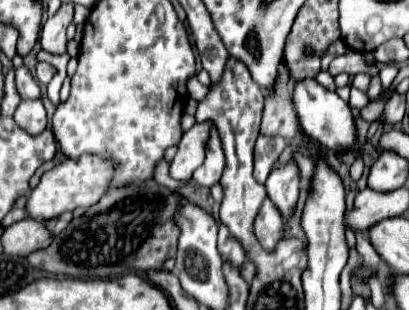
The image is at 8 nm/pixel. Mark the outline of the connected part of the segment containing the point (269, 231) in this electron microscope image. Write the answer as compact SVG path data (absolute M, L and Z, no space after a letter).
M266 199L262 203L262 209L258 211L258 217L254 219L254 233L260 241L260 245L266 251L272 251L276 247L276 243L282 237L282 217L278 213L278 209L274 209L274 203L270 199Z

